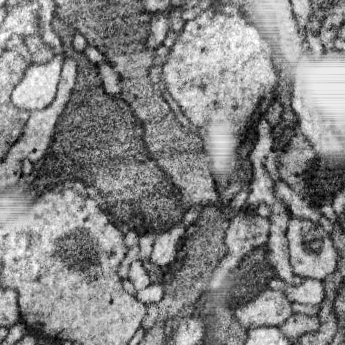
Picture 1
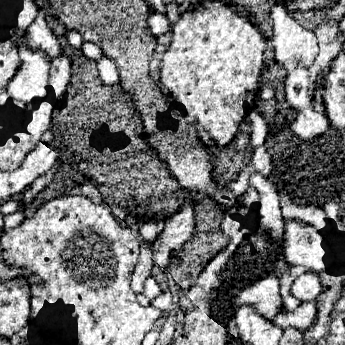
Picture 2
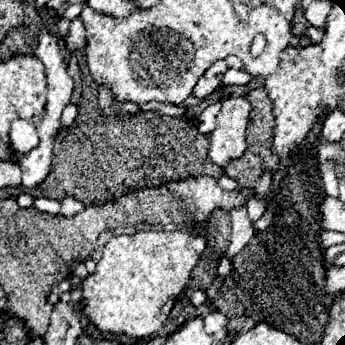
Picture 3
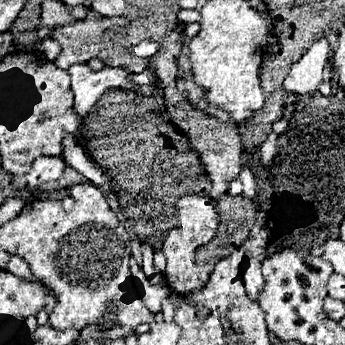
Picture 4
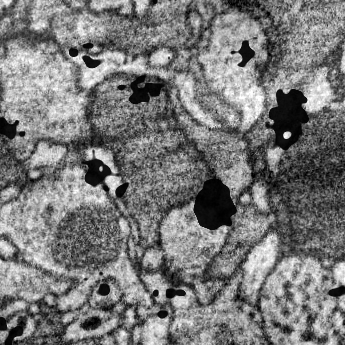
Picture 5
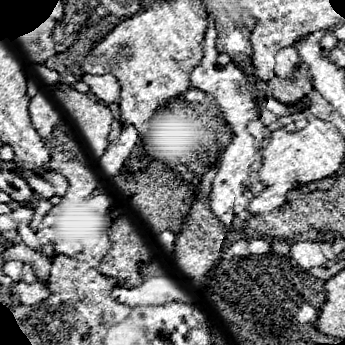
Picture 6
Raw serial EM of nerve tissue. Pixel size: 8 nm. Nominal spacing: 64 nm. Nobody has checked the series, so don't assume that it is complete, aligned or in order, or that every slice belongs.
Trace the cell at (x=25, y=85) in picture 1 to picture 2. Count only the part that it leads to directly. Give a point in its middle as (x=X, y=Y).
(x=31, y=83)

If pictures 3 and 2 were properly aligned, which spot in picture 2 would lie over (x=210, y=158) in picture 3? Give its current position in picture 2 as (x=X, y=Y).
(x=181, y=202)

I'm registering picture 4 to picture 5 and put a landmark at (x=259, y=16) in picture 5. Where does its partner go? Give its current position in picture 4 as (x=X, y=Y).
(x=256, y=2)

